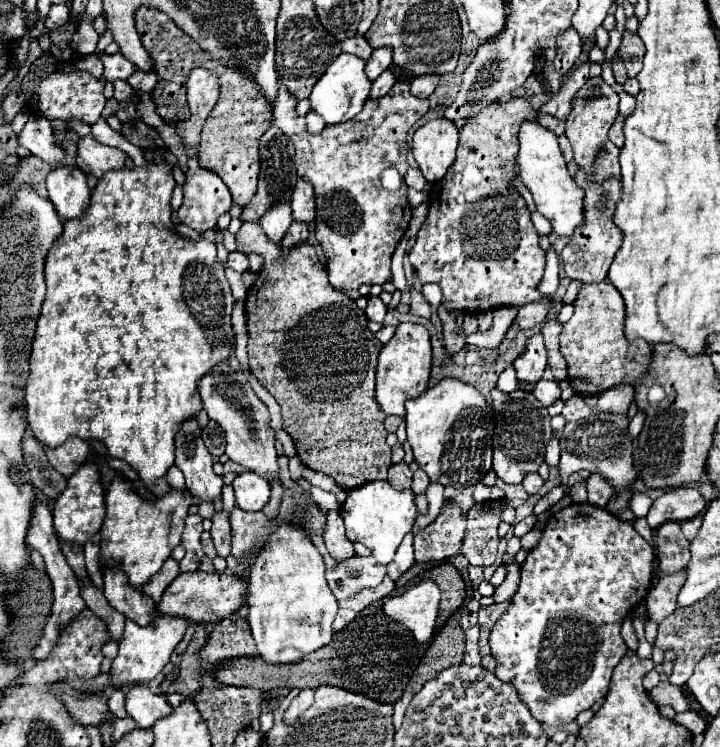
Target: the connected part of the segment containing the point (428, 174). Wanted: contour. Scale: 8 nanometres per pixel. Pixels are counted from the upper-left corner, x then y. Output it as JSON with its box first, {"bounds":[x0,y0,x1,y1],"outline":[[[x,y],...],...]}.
{"bounds":[411,118,459,182],"outline":[[[447,118],[429,120],[415,130],[411,150],[419,164],[419,170],[427,180],[437,182],[439,178],[443,178],[443,174],[455,160],[457,142],[459,130]]]}

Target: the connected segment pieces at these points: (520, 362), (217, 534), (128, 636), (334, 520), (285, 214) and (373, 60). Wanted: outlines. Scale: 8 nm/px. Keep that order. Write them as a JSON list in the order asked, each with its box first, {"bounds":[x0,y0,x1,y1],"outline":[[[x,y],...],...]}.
[{"bounds":[513,334,547,384],"outline":[[[535,334],[527,340],[525,352],[517,356],[513,366],[517,370],[519,380],[531,382],[531,384],[541,380],[543,370],[547,366],[547,348],[545,348],[545,342],[543,342],[543,334]]]},{"bounds":[211,512,231,558],"outline":[[[219,512],[213,516],[213,528],[211,538],[217,550],[217,556],[227,558],[231,554],[231,528],[229,528],[229,514]]]},{"bounds":[109,616,187,690],"outline":[[[163,616],[149,626],[139,626],[133,620],[127,620],[123,636],[119,640],[119,654],[111,662],[109,676],[111,676],[113,688],[119,690],[125,686],[147,684],[149,680],[153,680],[169,662],[169,656],[173,654],[175,646],[181,642],[185,630],[187,630],[187,620],[179,616]]]},{"bounds":[325,512,355,562],"outline":[[[329,512],[327,514],[327,530],[325,530],[325,546],[329,554],[337,562],[345,562],[347,558],[355,556],[353,552],[353,542],[345,536],[345,526],[343,526],[343,516],[339,512]]]},{"bounds":[261,204,293,244],"outline":[[[279,204],[279,206],[273,206],[263,218],[261,218],[261,228],[263,232],[267,234],[267,238],[275,244],[281,244],[283,240],[283,234],[289,230],[293,218],[291,218],[291,208],[289,204]]]},{"bounds":[365,48,391,82],"outline":[[[377,48],[377,50],[373,50],[371,58],[365,64],[365,74],[373,82],[389,66],[391,66],[391,48]]]}]

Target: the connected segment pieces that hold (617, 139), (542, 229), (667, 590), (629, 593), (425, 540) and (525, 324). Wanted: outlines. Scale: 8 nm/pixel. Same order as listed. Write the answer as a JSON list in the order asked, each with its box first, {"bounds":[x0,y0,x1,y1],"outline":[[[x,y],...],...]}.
[{"bounds":[609,114,625,148],"outline":[[[619,114],[619,116],[615,118],[615,122],[613,122],[611,130],[609,130],[609,140],[611,140],[617,148],[621,148],[621,146],[623,146],[623,142],[625,142],[623,126],[625,126],[625,116],[623,116],[623,114]]]},{"bounds":[531,212,551,234],"outline":[[[531,212],[531,220],[533,220],[533,224],[535,224],[535,228],[537,228],[539,234],[549,234],[551,232],[549,220],[545,216],[541,216],[539,212]]]},{"bounds":[646,574,683,623],"outline":[[[683,574],[661,576],[646,598],[649,620],[660,623],[677,608],[677,592],[683,584]]]},{"bounds":[489,504,653,726],"outline":[[[571,504],[549,518],[541,540],[521,566],[521,582],[509,610],[489,634],[489,648],[497,660],[495,676],[515,686],[533,718],[559,726],[573,722],[579,712],[605,698],[613,668],[627,652],[619,634],[621,622],[647,596],[653,582],[653,558],[651,544],[629,522],[605,512],[605,508]]]},{"bounds":[415,506,465,562],"outline":[[[447,506],[435,522],[415,534],[415,562],[445,562],[461,548],[465,516],[457,506]]]},{"bounds":[511,296,551,330],"outline":[[[551,296],[543,298],[541,302],[533,302],[533,304],[527,304],[519,310],[519,314],[515,316],[511,328],[519,328],[519,330],[525,330],[525,328],[533,328],[535,324],[543,322],[547,312],[551,308]]]}]

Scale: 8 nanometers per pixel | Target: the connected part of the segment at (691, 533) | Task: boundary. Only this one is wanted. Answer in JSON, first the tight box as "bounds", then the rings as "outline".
{"bounds":[681,516,701,540],"outline":[[[695,516],[691,520],[685,520],[681,524],[681,530],[683,530],[683,534],[685,534],[687,540],[693,540],[697,536],[697,532],[699,532],[699,526],[701,526],[701,516]]]}

